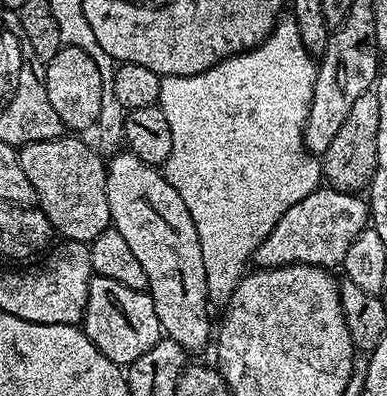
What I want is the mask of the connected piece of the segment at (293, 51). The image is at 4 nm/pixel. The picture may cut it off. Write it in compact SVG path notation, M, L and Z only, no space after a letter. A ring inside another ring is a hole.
M283 16L276 21L275 26L272 27L270 34L263 39L257 46L252 46L250 50L246 52L240 52L237 54L231 54L228 58L223 58L217 64L213 64L208 70L203 72L197 72L196 74L164 74L161 77L161 92L159 93L158 106L165 112L165 120L169 120L169 132L173 136L173 148L169 152L166 162L163 163L161 170L165 175L167 182L173 184L173 188L177 188L177 196L181 196L181 200L185 200L185 208L189 208L189 216L193 216L193 225L197 228L197 240L201 240L201 257L205 260L205 288L207 289L207 301L212 307L219 306L218 308L226 307L227 302L233 296L233 292L237 288L239 279L243 277L245 273L245 267L243 265L246 262L252 261L255 249L265 240L265 236L269 236L269 232L277 224L277 220L281 220L281 216L285 212L289 212L289 208L293 208L293 204L297 204L297 200L305 200L305 196L309 196L314 190L320 189L321 183L324 181L323 167L320 159L304 147L303 144L303 125L305 120L309 116L309 104L313 100L313 84L315 83L315 72L317 69L317 62L312 55L308 54L307 49L301 44L301 32L297 32L297 24L294 18L290 16Z

